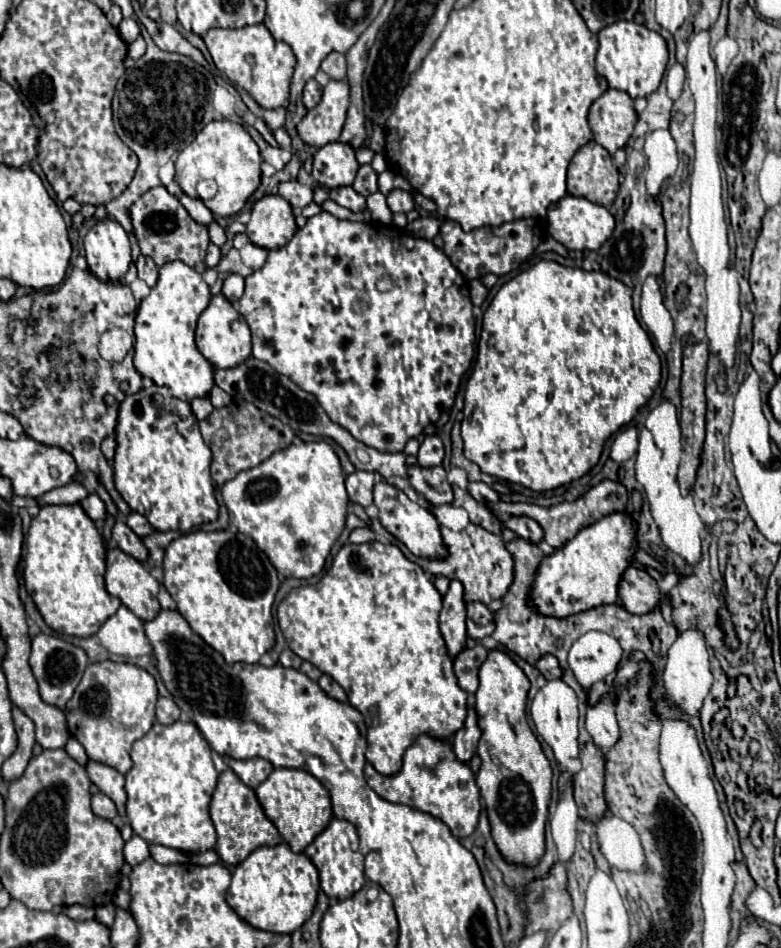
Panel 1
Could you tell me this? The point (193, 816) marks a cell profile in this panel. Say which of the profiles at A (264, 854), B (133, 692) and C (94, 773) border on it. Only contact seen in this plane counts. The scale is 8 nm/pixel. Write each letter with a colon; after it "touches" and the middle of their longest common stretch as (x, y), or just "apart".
A: apart
B: touches (131, 746)
C: touches (127, 796)

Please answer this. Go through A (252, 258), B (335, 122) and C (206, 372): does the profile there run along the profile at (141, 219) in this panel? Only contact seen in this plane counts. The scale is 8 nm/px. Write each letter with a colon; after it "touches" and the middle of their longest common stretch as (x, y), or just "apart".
A: apart
B: apart
C: touches (179, 261)

